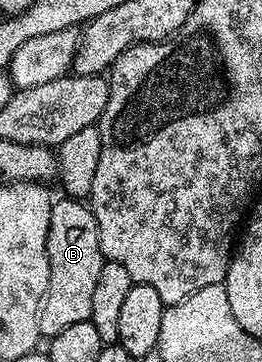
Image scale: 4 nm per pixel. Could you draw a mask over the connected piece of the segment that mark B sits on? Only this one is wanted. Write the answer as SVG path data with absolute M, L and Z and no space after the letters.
M54 201L47 232L49 287L45 289L41 310L37 313L39 332L45 340L54 338L56 334L63 332L63 328L71 328L71 324L89 321L95 284L99 284L99 272L103 272L105 263L93 211L84 201L64 201Z

